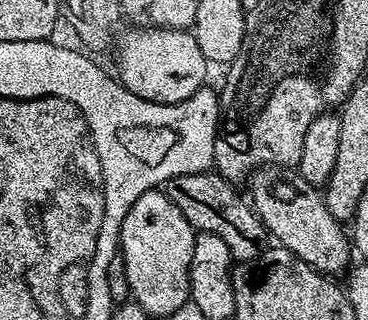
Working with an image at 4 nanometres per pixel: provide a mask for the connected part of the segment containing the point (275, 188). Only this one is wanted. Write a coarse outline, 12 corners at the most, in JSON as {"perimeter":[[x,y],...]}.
{"perimeter":[[269,164],[247,187],[280,247],[322,276],[351,240],[300,172]]}

